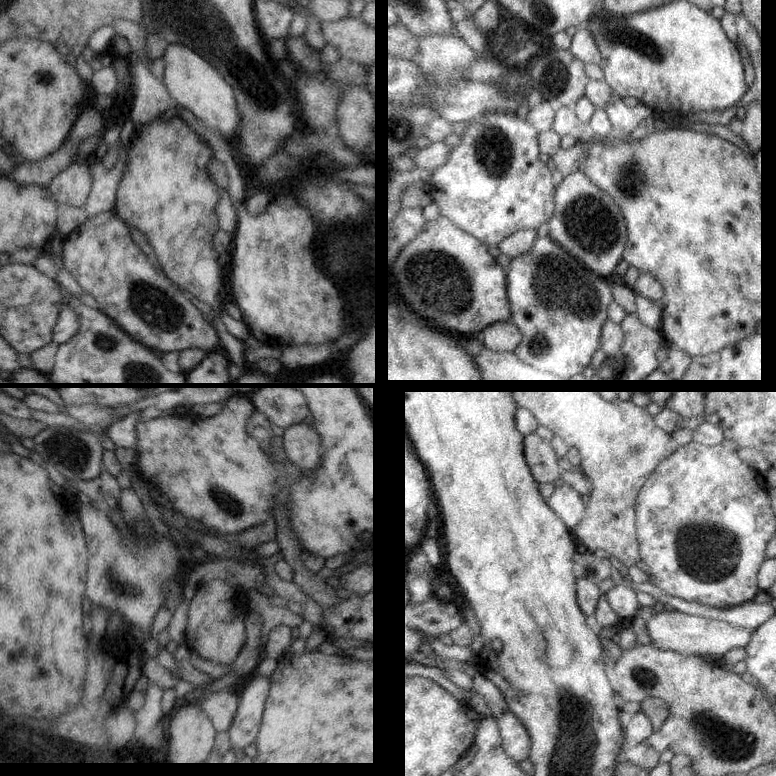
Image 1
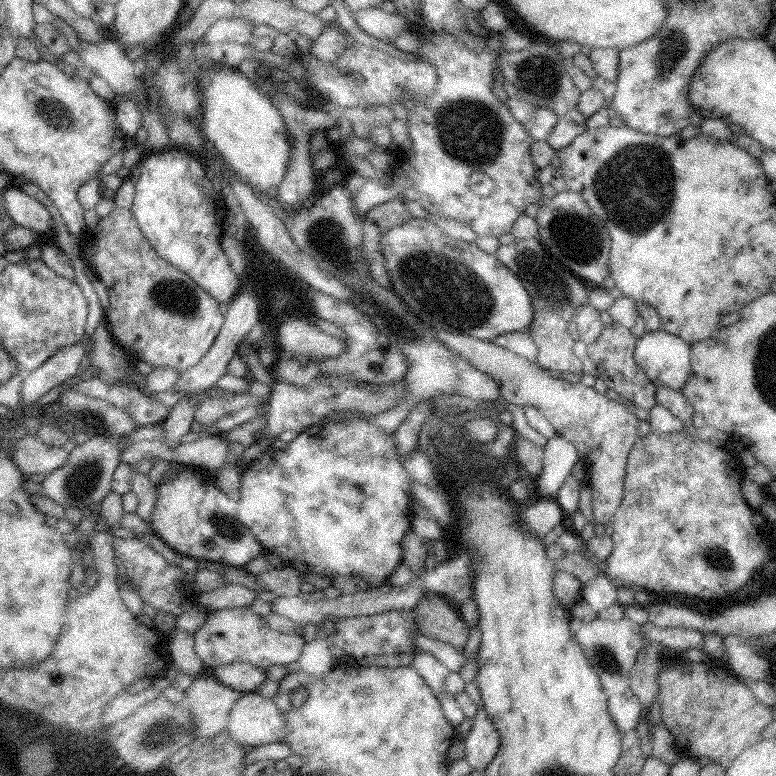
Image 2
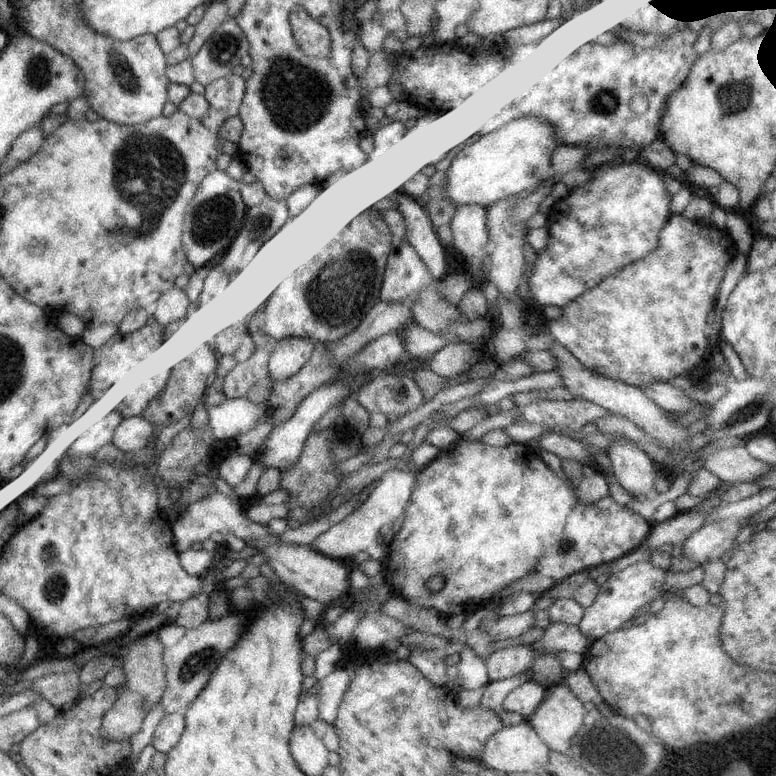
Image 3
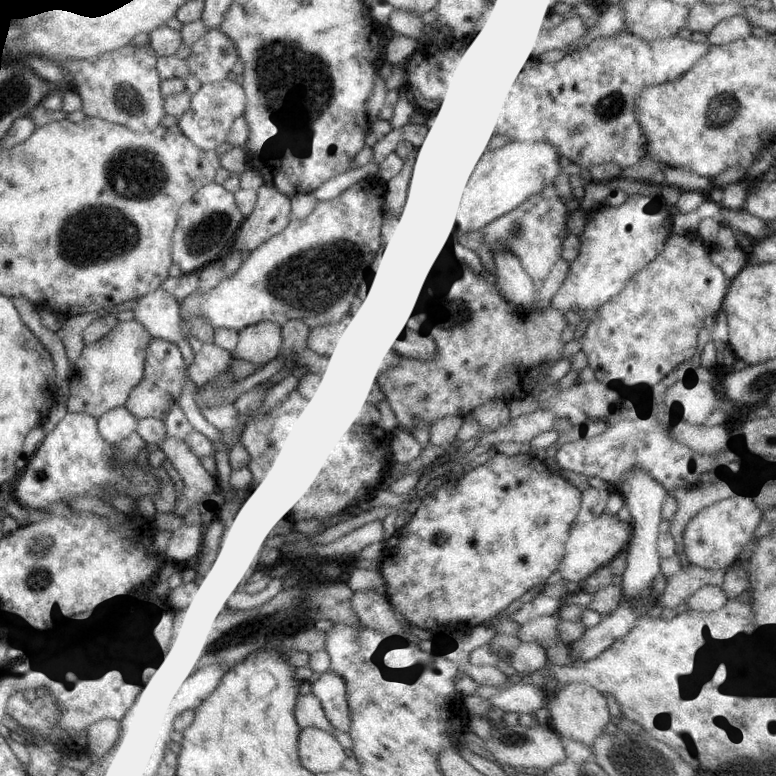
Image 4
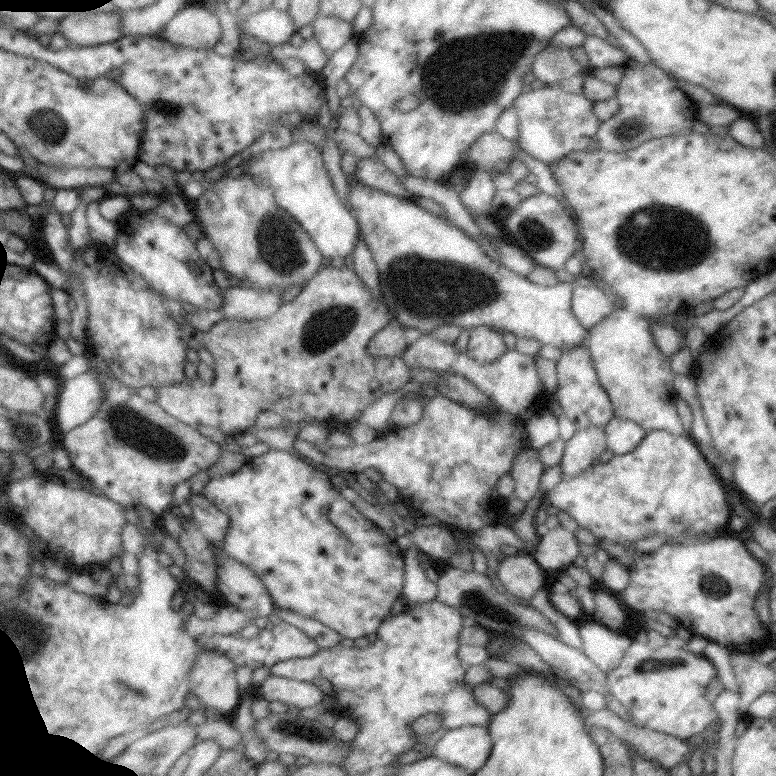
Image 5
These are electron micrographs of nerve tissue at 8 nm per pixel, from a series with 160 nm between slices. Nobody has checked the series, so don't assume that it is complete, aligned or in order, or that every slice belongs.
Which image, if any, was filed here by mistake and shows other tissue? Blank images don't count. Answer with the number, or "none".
none

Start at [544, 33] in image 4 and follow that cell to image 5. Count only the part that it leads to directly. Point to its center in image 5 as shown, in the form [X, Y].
[195, 27]

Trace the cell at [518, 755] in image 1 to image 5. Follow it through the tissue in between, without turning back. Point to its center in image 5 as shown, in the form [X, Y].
[468, 747]

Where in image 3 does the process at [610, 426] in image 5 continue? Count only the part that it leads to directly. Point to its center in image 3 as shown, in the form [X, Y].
[131, 434]

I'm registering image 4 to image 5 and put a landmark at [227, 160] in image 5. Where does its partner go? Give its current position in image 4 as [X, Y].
[559, 157]

